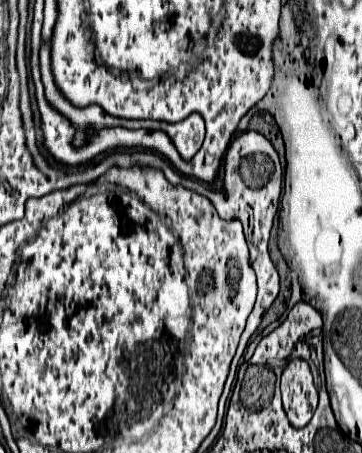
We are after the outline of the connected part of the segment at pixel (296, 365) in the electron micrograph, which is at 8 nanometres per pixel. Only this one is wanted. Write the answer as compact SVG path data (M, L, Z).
M293 359L281 375L283 409L295 429L305 427L317 409L317 389L303 359Z

